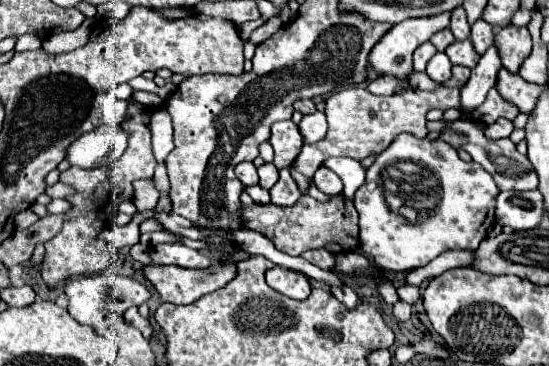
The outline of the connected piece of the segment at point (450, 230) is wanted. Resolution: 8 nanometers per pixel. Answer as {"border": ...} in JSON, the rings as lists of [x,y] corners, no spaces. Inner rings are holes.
{"border":[[[411,135],[395,137],[393,143],[367,169],[367,181],[375,181],[377,189],[369,191],[363,185],[355,193],[355,209],[359,213],[359,241],[361,241],[363,253],[369,255],[379,267],[383,267],[387,271],[411,271],[411,269],[423,267],[445,251],[457,251],[457,249],[459,251],[475,251],[479,247],[479,243],[485,239],[487,227],[495,223],[493,203],[495,203],[499,189],[497,189],[493,177],[479,163],[461,161],[457,151],[451,149],[445,141],[417,139]],[[399,161],[413,161],[419,165],[429,165],[431,173],[437,177],[437,187],[415,191],[413,195],[403,195],[401,191],[397,195],[389,193],[385,189],[381,173],[385,171],[385,167],[395,165]]]}

